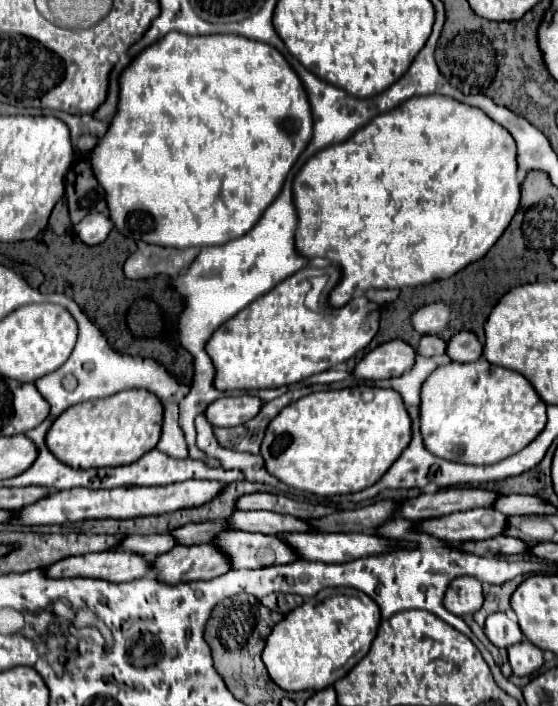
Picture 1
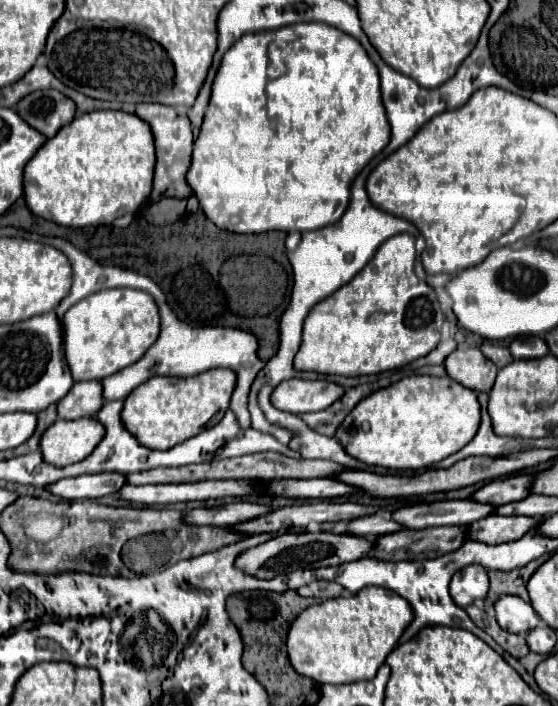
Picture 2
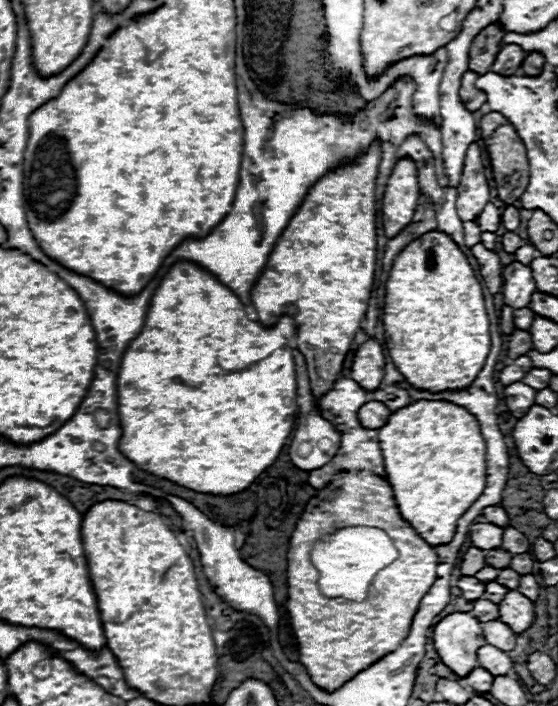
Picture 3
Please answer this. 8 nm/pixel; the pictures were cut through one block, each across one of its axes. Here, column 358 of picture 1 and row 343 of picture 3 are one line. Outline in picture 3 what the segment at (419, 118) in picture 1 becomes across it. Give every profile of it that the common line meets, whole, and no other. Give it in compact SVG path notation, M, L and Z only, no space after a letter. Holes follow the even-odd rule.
M178 260L168 274L162 278L162 282L158 284L146 320L144 320L144 330L134 338L132 344L128 344L128 350L124 352L124 358L120 360L120 368L118 368L118 418L120 418L120 426L122 426L122 436L118 442L120 452L136 462L142 470L152 472L160 478L172 480L180 486L186 486L190 490L196 492L208 492L208 494L236 494L246 490L258 474L262 474L282 452L292 426L294 426L294 414L296 414L296 372L294 372L294 358L292 358L292 334L294 334L296 324L292 322L292 318L284 316L280 318L274 326L262 326L260 322L254 322L246 316L244 306L240 302L240 298L228 288L224 286L218 278L214 278L208 270L200 268L194 262L188 260Z

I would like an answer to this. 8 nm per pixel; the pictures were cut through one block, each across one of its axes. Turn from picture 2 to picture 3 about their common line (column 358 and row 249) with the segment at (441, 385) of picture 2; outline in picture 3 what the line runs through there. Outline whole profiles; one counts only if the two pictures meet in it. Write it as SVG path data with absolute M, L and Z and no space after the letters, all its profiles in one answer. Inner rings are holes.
M430 230L422 234L396 256L390 278L386 282L382 322L386 330L386 348L398 372L406 376L412 386L432 392L470 386L470 382L484 366L492 344L482 286L476 280L464 252L456 246L456 242L452 242L452 238L448 238L448 234L440 230Z

